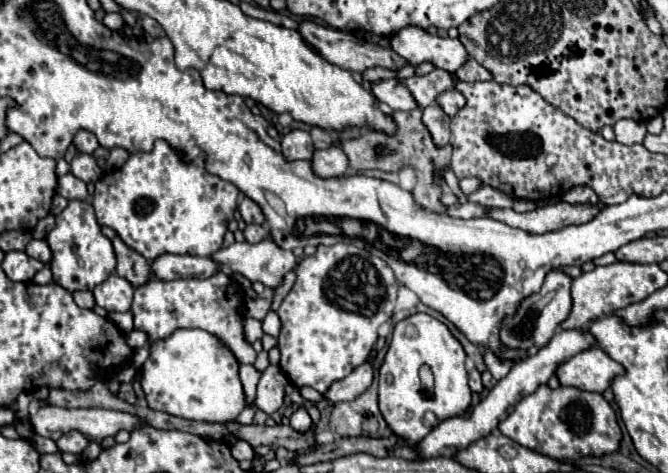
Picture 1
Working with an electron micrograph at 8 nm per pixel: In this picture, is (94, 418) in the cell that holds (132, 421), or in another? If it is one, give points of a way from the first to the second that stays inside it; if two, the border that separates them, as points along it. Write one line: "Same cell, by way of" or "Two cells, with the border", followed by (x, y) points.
Same cell, by way of (113, 420)

